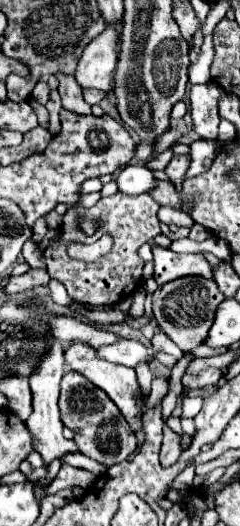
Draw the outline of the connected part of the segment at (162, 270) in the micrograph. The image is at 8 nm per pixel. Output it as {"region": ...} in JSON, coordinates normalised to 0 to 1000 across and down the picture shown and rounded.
{"region":[[[642,470],[642,527],[658,542],[783,523],[883,530],[883,504],[850,485],[750,485],[683,470]]]}

